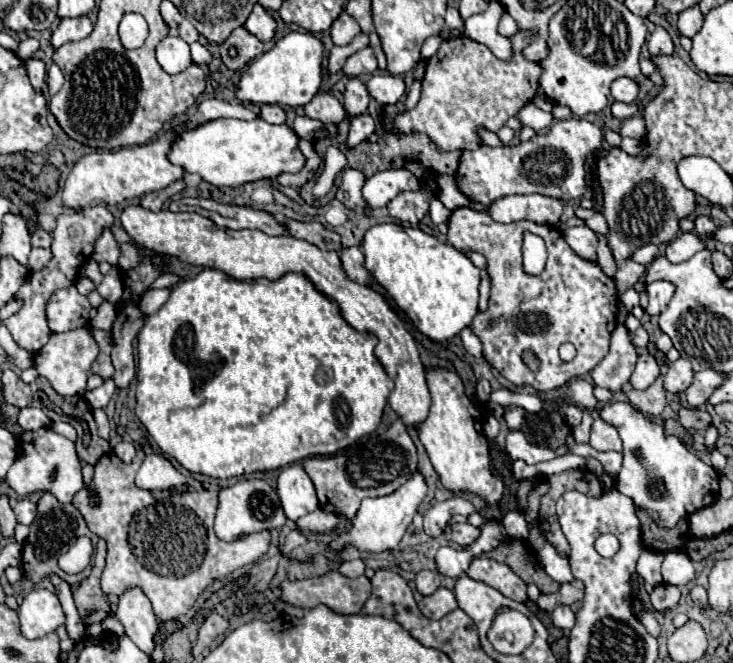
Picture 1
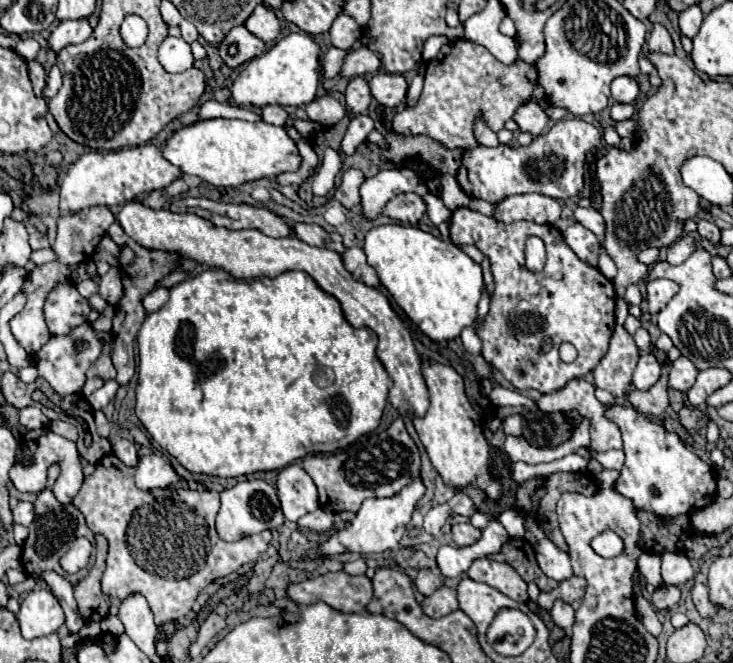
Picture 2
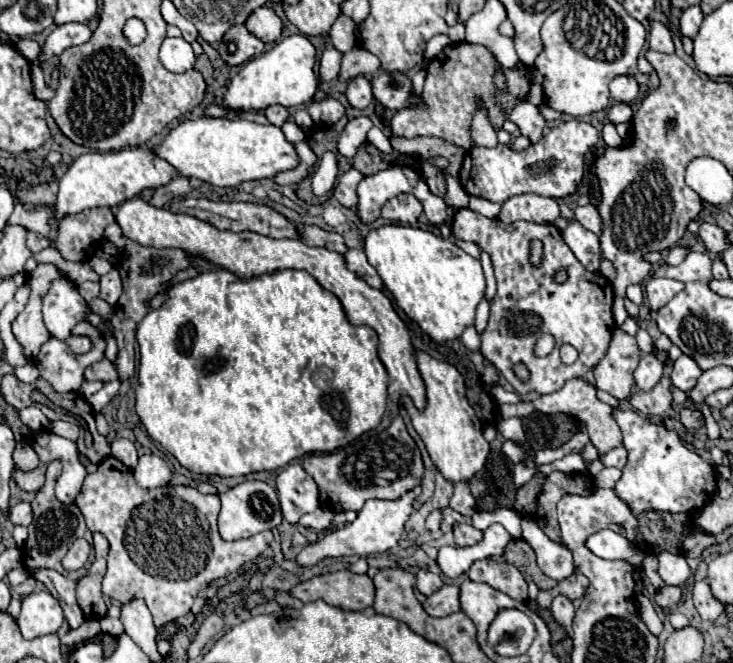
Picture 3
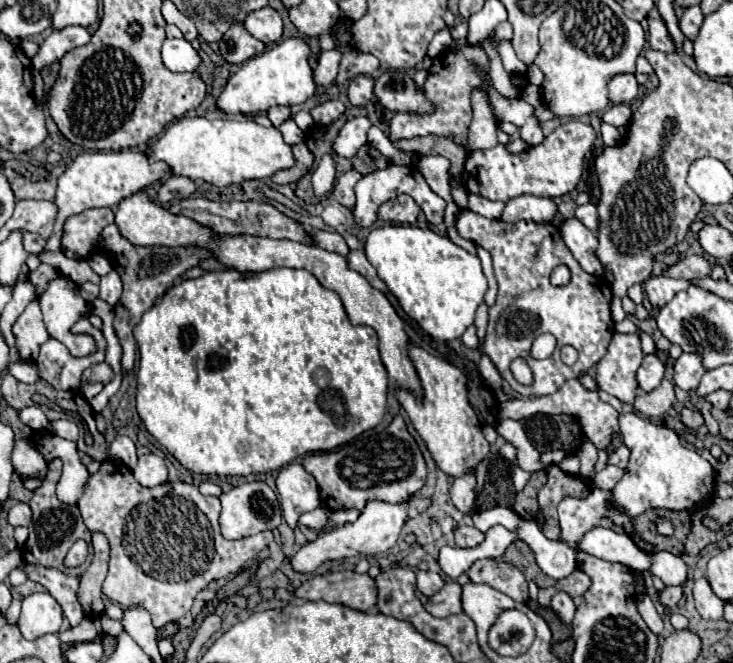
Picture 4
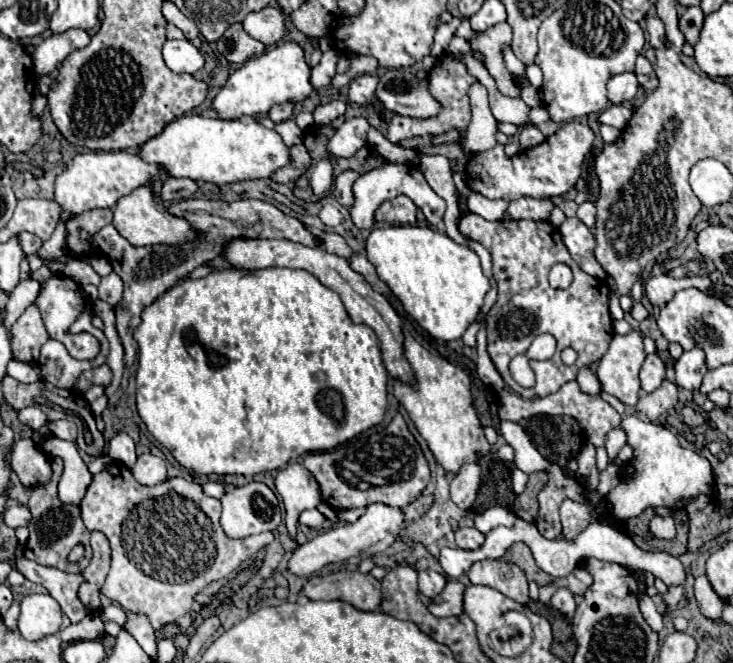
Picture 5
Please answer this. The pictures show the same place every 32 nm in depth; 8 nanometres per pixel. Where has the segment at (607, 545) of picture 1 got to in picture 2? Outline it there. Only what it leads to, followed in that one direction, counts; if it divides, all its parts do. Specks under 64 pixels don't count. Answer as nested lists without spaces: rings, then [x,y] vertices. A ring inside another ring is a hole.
[[[608,530],[608,532],[598,534],[598,536],[592,540],[592,548],[594,548],[594,552],[600,554],[600,556],[614,558],[614,556],[618,556],[618,554],[622,552],[624,544],[622,544],[622,540],[620,540],[614,532]]]

